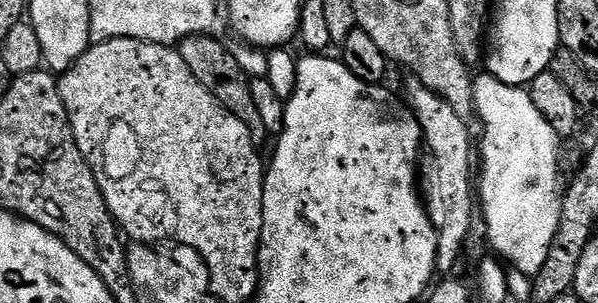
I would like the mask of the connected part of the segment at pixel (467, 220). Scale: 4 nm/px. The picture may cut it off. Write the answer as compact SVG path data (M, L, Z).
M416 78L410 79L407 104L421 127L427 156L429 152L429 165L426 168L424 165L419 195L437 231L437 272L449 274L465 244L470 243L469 231L475 223L475 140L469 137L466 117L456 112L441 96L424 88Z

